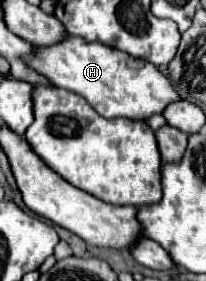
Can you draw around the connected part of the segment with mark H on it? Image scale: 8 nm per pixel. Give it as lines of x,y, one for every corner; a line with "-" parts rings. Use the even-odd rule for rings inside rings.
67,35
61,43
51,47
39,47
37,55
29,59
37,71
53,79
55,87
63,87
87,99
87,103
103,117
127,117
127,119
149,119
151,115
163,113
169,103
179,101
179,93
171,81
151,63
131,57
115,47
103,43
87,43
81,37

